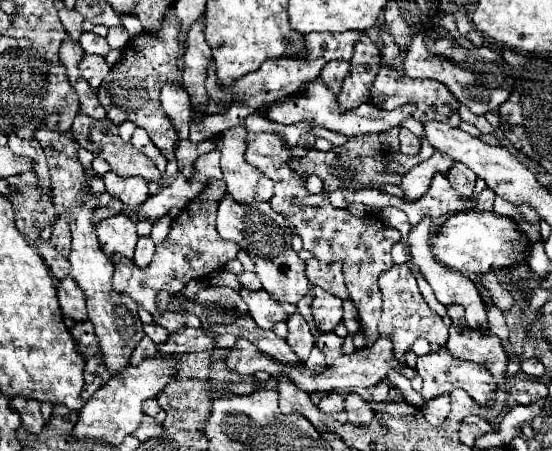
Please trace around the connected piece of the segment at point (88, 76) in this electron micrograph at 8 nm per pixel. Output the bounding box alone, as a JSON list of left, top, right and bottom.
[79,53,111,89]

